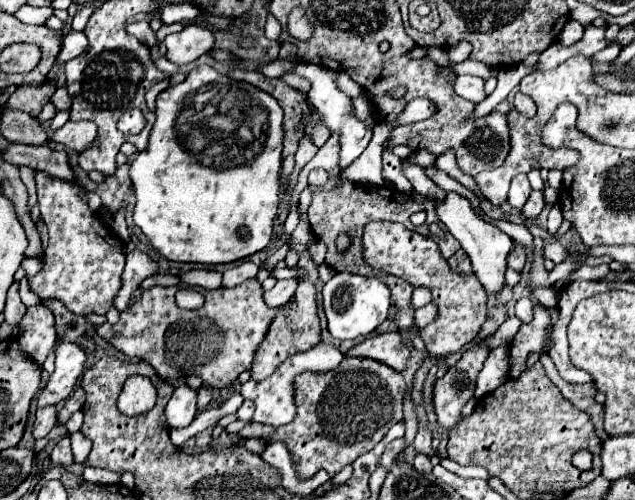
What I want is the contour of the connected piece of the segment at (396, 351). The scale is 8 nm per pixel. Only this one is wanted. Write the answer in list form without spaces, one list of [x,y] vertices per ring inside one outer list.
[[[379,334],[379,336],[371,336],[363,340],[361,344],[353,346],[347,354],[373,358],[377,362],[391,366],[397,372],[403,372],[411,358],[411,348],[409,344],[405,344],[401,334]]]

